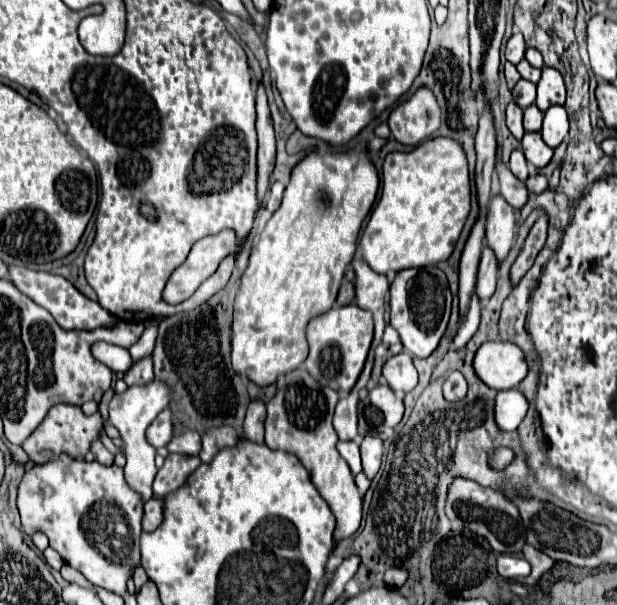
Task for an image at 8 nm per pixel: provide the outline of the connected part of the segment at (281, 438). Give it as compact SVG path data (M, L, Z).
M296 368L294 372L280 376L276 386L278 386L276 396L266 404L268 448L298 456L302 466L310 472L312 484L326 500L336 518L336 530L334 530L334 546L336 546L340 540L350 538L358 530L362 518L362 498L358 494L358 486L354 484L354 476L346 460L336 450L338 436L332 426L332 414L338 402L338 392L334 392L332 388L322 388L304 368Z

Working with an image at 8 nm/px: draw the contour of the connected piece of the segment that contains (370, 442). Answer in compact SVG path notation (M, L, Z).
M364 436L362 444L360 444L360 454L362 454L362 468L364 474L372 480L376 476L376 472L380 470L382 464L382 440L378 436Z

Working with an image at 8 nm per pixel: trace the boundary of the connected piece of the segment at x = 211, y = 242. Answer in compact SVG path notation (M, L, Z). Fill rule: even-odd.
M220 232L216 236L206 236L198 240L188 260L174 270L170 276L166 288L164 288L164 300L166 302L182 302L194 294L194 290L216 272L218 264L228 254L238 254L242 250L242 242L234 236L234 232Z

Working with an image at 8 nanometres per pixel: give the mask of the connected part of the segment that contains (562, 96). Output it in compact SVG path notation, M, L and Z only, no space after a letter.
M542 68L542 78L538 82L538 98L536 98L536 106L546 112L550 106L554 104L564 104L566 100L566 88L564 88L564 80L560 76L558 70L554 68Z

